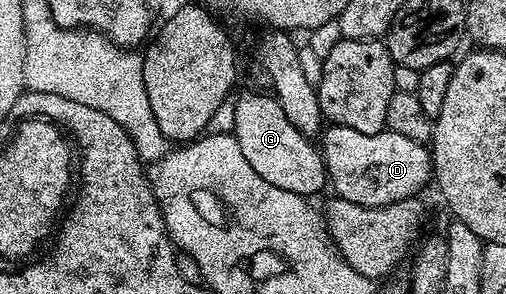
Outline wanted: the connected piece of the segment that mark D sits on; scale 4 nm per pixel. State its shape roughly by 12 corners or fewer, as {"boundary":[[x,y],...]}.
{"boundary":[[385,129],[323,132],[330,187],[385,207],[433,178],[429,148]]}

